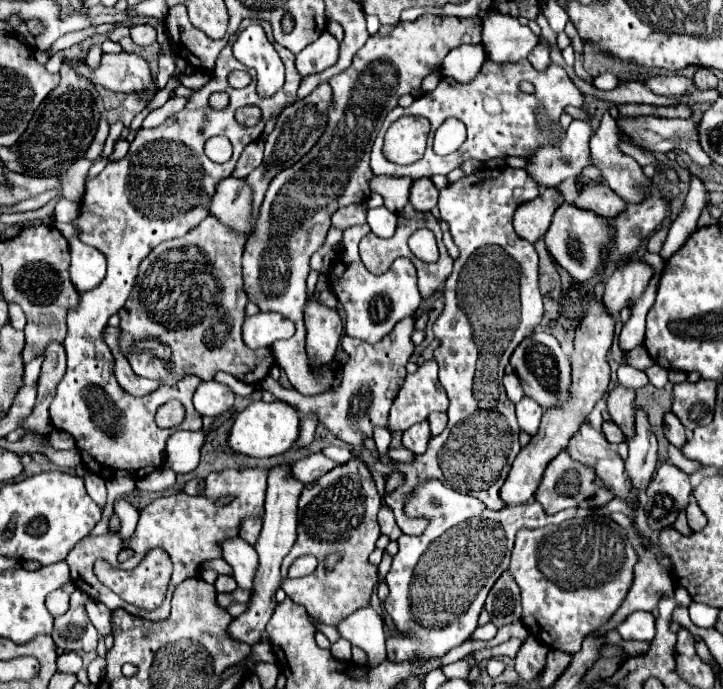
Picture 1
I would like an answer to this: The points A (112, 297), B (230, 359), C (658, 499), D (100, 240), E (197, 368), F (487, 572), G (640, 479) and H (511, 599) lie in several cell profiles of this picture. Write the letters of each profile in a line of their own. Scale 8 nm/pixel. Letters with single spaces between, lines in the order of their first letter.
A D
B E
C
F
G
H

